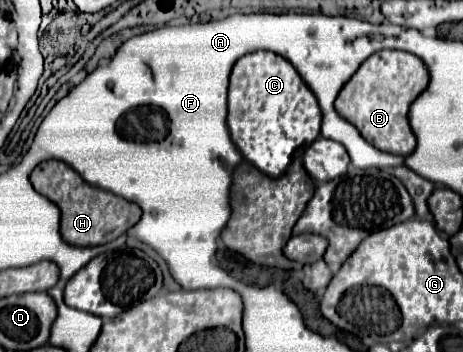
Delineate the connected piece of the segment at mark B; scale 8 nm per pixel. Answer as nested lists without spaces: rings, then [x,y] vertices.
[[[378,51],[370,55],[336,99],[336,111],[354,123],[360,135],[374,147],[408,157],[416,147],[416,137],[408,123],[410,105],[428,87],[430,73],[424,61],[406,51]]]

